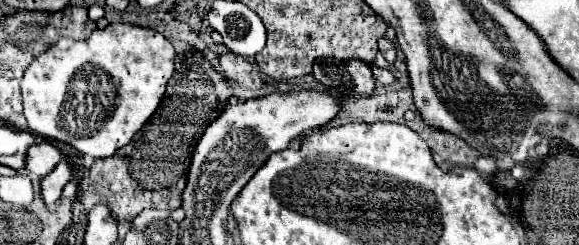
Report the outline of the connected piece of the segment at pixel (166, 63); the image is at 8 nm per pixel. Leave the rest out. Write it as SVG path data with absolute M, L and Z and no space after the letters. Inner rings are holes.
M109 24L87 40L61 38L39 54L21 78L29 132L71 144L93 158L113 156L157 110L173 70L173 46L151 28Z

